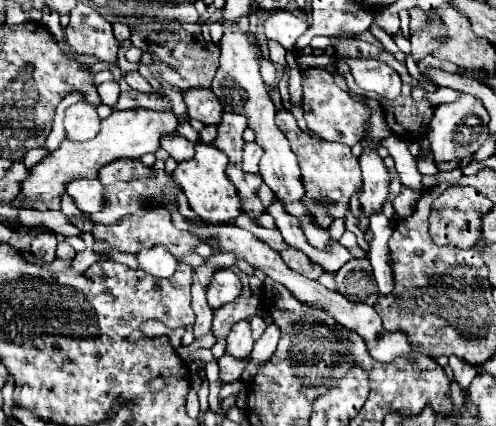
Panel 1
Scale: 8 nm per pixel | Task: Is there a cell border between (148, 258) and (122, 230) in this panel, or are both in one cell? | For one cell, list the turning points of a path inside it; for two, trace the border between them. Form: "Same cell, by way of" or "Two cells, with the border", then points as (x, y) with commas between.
Two cells, with the border (136, 255), (136, 252), (141, 247), (151, 248), (161, 244), (167, 246), (171, 255), (178, 262)

